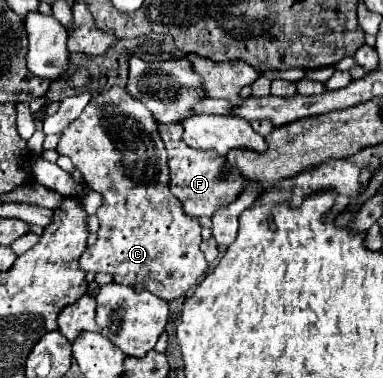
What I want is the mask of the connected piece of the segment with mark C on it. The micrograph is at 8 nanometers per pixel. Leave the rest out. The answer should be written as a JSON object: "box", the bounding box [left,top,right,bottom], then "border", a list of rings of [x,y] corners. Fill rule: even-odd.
{"box":[57,86,207,302],"border":[[[111,86],[109,90],[103,90],[99,96],[91,98],[81,116],[63,130],[57,152],[71,158],[75,168],[83,174],[85,184],[103,196],[103,204],[97,210],[97,218],[101,222],[97,242],[79,258],[81,270],[107,272],[117,284],[147,288],[167,302],[179,298],[203,278],[207,272],[207,260],[199,250],[199,220],[187,218],[187,214],[183,214],[183,206],[179,206],[179,200],[169,192],[167,152],[159,136],[157,122],[143,102],[133,100],[123,86]]]}

